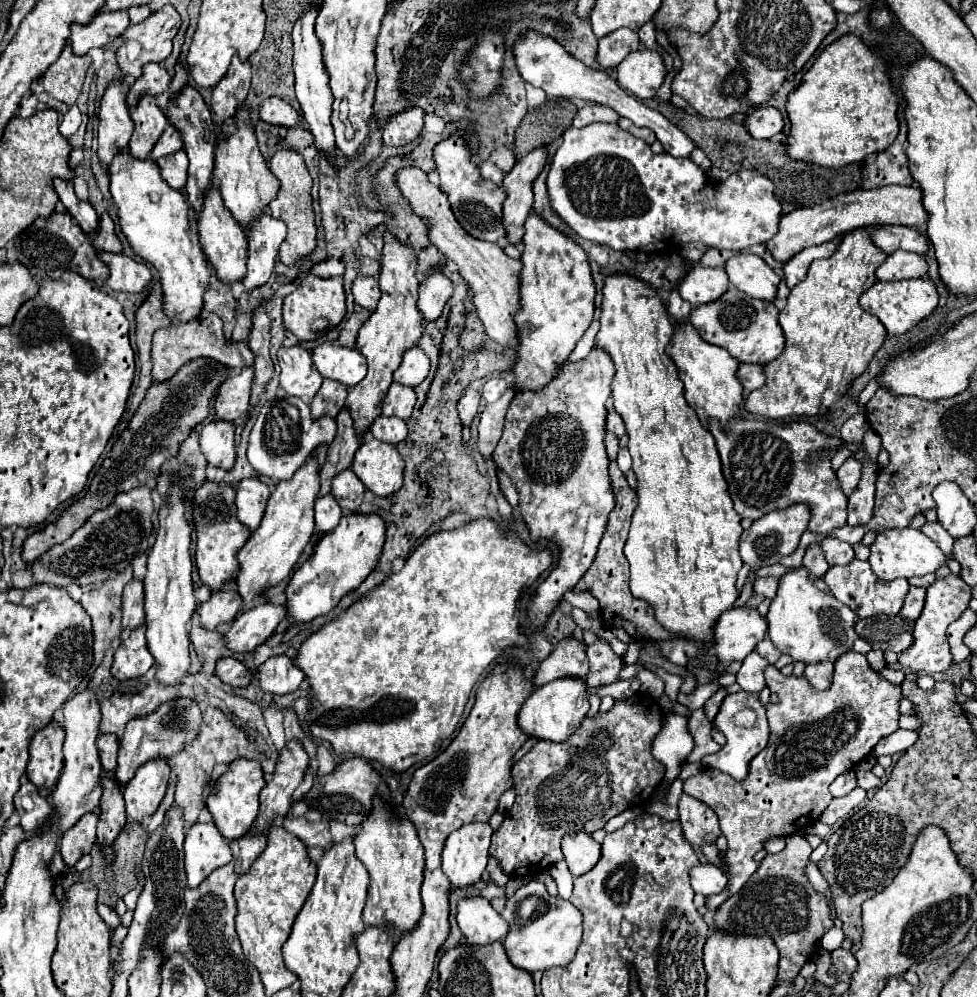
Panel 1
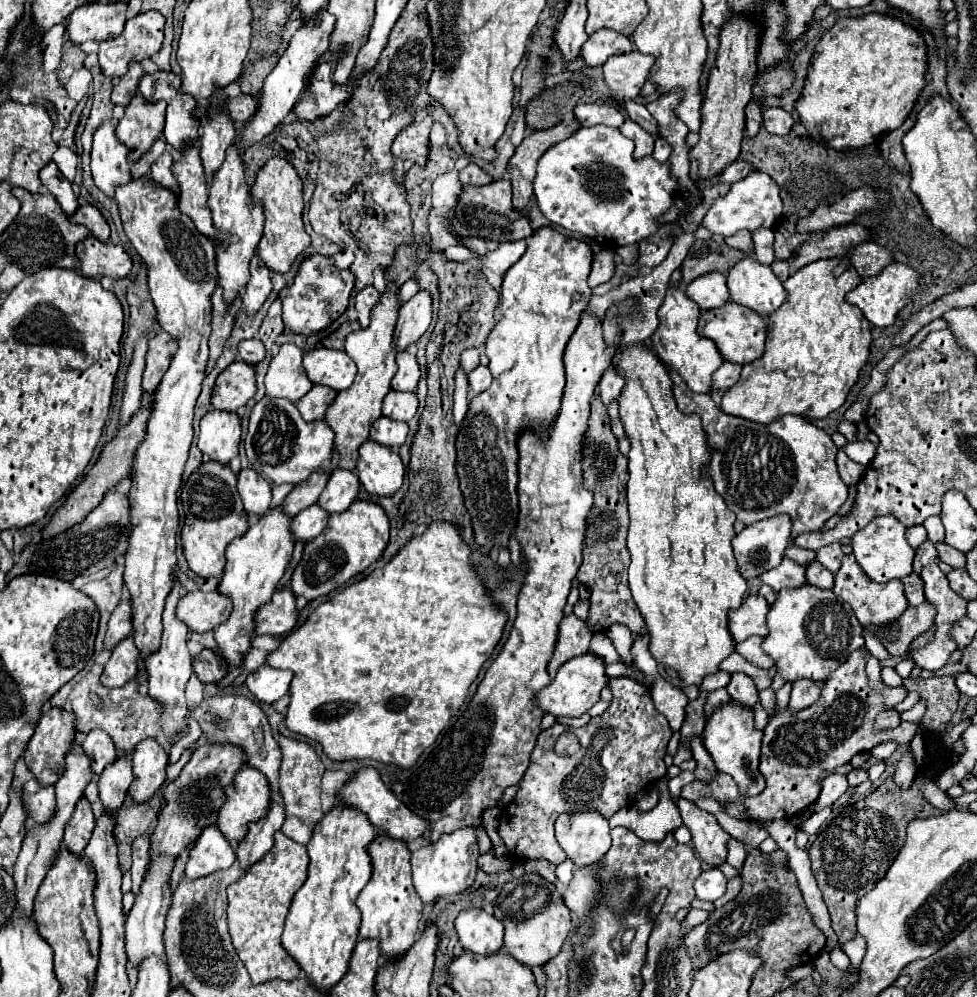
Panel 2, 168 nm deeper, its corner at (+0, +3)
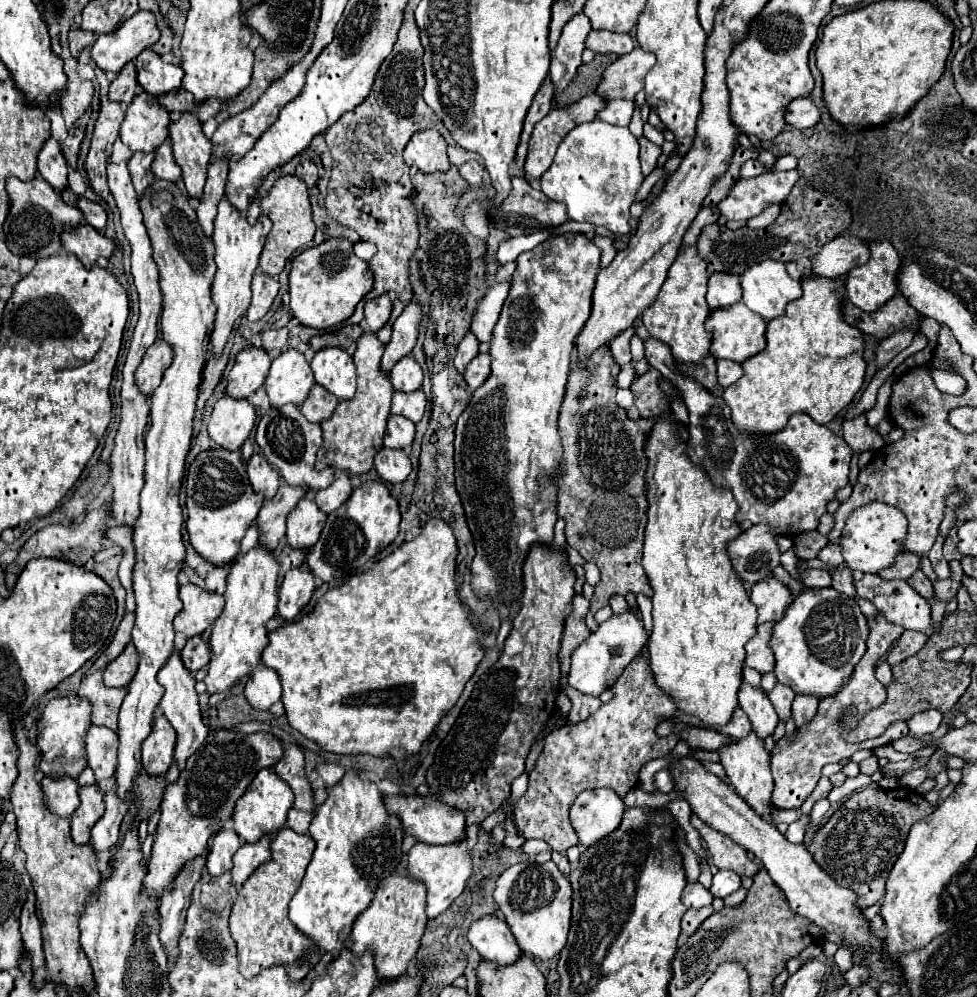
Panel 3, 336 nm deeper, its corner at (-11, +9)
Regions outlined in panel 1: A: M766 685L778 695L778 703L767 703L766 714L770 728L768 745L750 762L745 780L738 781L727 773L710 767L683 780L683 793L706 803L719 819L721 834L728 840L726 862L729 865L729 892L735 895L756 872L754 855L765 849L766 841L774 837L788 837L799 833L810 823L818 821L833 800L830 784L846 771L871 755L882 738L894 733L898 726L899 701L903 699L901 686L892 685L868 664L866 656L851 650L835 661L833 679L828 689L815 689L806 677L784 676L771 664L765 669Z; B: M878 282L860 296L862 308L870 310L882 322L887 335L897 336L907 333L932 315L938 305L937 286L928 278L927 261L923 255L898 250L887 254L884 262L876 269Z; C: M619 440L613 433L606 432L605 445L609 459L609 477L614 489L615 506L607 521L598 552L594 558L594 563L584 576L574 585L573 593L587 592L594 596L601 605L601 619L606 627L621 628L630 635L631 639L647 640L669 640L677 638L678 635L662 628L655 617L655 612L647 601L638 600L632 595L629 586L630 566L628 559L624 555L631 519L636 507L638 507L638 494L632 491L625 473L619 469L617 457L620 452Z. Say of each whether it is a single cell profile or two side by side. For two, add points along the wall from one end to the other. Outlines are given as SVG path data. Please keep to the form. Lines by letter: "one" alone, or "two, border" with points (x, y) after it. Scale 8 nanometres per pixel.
A: one
B: two, border (927, 278), (902, 279), (878, 281)
C: one

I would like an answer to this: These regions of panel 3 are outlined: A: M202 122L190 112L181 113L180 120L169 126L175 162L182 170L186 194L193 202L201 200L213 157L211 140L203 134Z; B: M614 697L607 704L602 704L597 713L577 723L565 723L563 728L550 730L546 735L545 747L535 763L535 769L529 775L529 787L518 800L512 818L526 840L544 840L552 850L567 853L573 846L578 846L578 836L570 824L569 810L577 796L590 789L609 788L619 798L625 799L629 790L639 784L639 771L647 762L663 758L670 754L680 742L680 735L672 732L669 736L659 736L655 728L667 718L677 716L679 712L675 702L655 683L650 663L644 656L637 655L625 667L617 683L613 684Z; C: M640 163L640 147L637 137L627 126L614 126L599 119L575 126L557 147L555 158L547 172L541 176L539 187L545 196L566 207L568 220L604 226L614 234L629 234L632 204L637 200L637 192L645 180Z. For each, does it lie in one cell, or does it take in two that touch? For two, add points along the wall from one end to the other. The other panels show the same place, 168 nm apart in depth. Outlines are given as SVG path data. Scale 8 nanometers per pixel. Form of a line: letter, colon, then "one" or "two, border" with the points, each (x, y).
A: one
B: one
C: one

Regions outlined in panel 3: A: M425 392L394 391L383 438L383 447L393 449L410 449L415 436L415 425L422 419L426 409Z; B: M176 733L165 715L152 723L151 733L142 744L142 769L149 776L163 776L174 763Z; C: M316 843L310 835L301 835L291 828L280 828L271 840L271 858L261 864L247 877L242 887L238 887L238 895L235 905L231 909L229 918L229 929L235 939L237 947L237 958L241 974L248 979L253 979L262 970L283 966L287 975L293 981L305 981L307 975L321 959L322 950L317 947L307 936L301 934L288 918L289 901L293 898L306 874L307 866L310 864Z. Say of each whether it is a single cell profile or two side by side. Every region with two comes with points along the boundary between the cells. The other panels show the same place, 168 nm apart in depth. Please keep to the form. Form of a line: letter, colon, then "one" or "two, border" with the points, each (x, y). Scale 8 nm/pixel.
A: two, border (390, 414), (404, 415), (415, 424)
B: one
C: one

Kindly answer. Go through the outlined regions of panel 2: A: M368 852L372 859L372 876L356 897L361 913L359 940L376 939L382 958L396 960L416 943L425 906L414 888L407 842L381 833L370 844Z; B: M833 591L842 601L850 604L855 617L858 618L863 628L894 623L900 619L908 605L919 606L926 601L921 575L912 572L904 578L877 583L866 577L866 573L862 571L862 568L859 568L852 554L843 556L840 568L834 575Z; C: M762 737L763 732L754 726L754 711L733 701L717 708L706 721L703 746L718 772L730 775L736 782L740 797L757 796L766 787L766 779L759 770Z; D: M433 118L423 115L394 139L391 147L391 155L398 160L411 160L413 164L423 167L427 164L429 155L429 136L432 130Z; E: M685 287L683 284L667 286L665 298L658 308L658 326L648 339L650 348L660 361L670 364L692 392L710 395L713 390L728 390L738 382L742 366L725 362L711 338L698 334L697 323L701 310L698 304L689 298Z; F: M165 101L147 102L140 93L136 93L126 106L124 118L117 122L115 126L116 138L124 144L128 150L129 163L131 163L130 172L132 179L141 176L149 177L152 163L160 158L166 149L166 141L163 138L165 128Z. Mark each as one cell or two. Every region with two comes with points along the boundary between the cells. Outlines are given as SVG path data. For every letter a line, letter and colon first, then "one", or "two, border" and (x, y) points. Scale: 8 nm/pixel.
A: one
B: two, border (899, 579), (903, 592), (909, 604)
C: one
D: one
E: two, border (724, 361), (713, 372), (713, 389)
F: two, border (162, 137), (146, 151), (131, 163)

